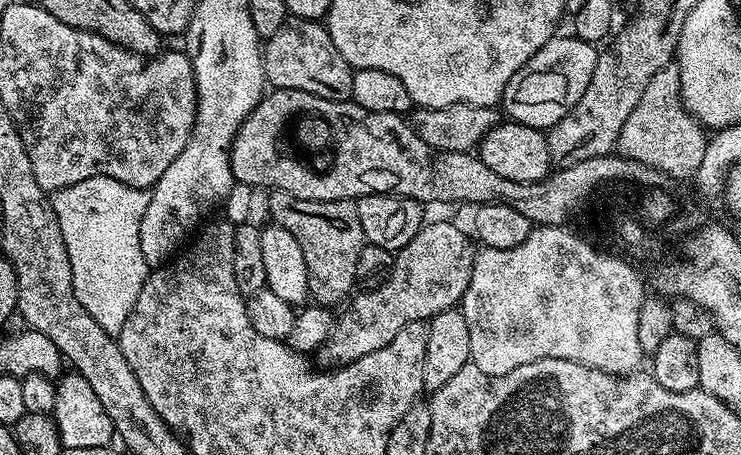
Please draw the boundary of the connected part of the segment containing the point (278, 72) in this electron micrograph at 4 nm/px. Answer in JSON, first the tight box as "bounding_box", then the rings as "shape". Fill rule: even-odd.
{"bounding_box":[262,19,353,100],"shape":[[[293,19],[262,48],[264,79],[273,89],[289,88],[318,94],[318,98],[346,100],[352,95],[353,69],[338,54],[338,46],[330,38],[327,27],[314,20]]]}

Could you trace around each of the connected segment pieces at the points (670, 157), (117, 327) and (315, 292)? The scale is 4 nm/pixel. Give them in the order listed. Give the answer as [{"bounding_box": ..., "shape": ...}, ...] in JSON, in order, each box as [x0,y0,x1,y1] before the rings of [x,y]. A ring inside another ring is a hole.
[{"bounding_box":[616,63,710,180],"shape":[[[675,63],[666,65],[642,90],[638,106],[626,118],[622,134],[618,134],[616,148],[619,155],[639,164],[649,164],[665,177],[673,176],[676,180],[695,177],[698,166],[702,166],[702,154],[710,139],[703,124],[684,107],[680,97],[680,70]]]},{"bounding_box":[50,176,150,337],"shape":[[[99,176],[59,188],[51,193],[50,199],[66,242],[74,294],[78,294],[78,302],[86,306],[90,318],[94,318],[102,330],[119,337],[150,271],[142,258],[140,245],[140,227],[142,214],[146,214],[148,192],[126,186],[114,178]]]},{"bounding_box":[268,191,366,306],"shape":[[[273,191],[269,196],[272,196],[268,200],[271,223],[290,230],[298,246],[302,246],[311,299],[325,306],[347,301],[357,287],[358,254],[362,254],[366,243],[355,203],[351,200],[303,200],[290,192]]]}]

